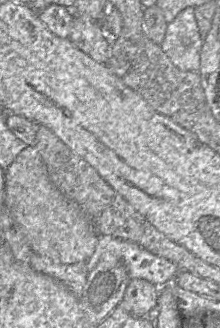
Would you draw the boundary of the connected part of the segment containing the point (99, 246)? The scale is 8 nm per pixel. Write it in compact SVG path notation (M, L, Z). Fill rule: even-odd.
M99 235L94 253L87 260L87 270L91 271L105 253L121 258L126 266L130 279L143 279L154 285L174 282L180 269L171 261L154 255L140 245Z

